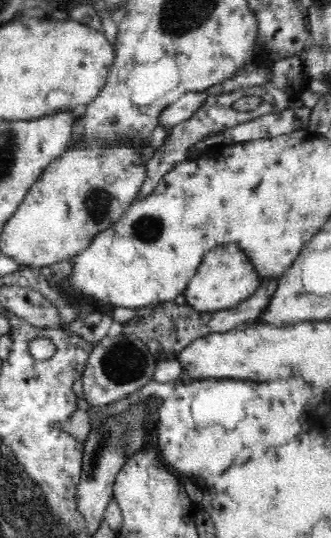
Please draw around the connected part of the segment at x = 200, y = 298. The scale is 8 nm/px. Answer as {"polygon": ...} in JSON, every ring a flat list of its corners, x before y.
{"polygon":[[234,244,227,245,228,247,217,247,214,251,209,251,197,266,198,273,186,289,186,302,195,311,214,312,237,308,260,286,261,277,254,271,246,253]]}

